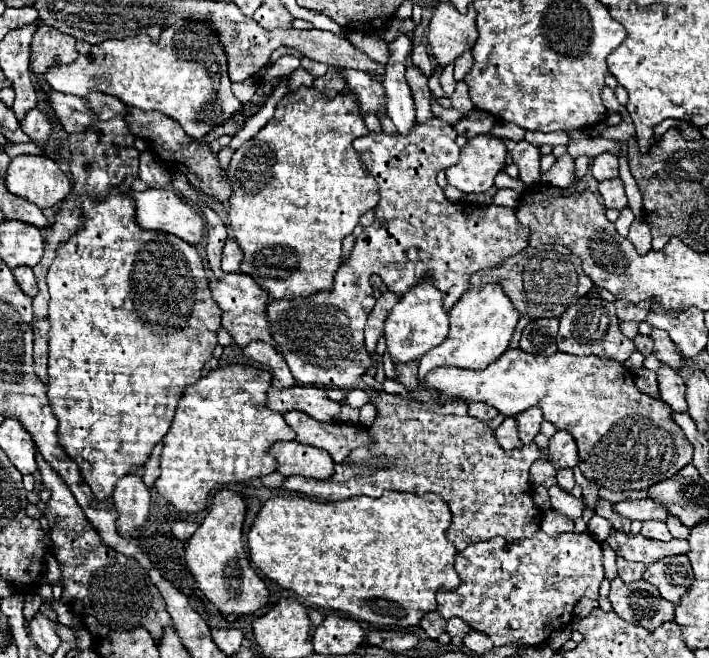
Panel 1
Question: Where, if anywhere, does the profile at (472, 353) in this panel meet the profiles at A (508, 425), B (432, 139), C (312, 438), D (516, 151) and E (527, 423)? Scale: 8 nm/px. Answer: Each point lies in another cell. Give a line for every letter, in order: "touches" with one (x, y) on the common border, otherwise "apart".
A: apart
B: touches (458, 299)
C: apart
D: apart
E: apart

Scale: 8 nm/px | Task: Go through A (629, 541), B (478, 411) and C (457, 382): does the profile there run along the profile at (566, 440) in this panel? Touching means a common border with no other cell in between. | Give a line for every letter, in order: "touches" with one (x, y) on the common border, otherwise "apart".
A: apart
B: apart
C: touches (575, 442)

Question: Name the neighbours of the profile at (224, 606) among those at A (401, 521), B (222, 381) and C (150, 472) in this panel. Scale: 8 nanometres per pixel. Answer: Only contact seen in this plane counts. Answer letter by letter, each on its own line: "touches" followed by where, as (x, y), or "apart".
A: touches (255, 566)
B: touches (212, 494)
C: apart

